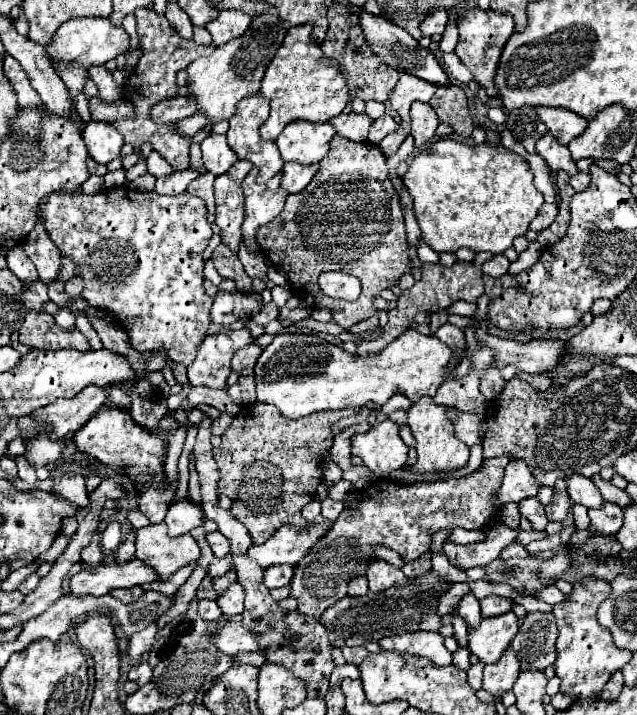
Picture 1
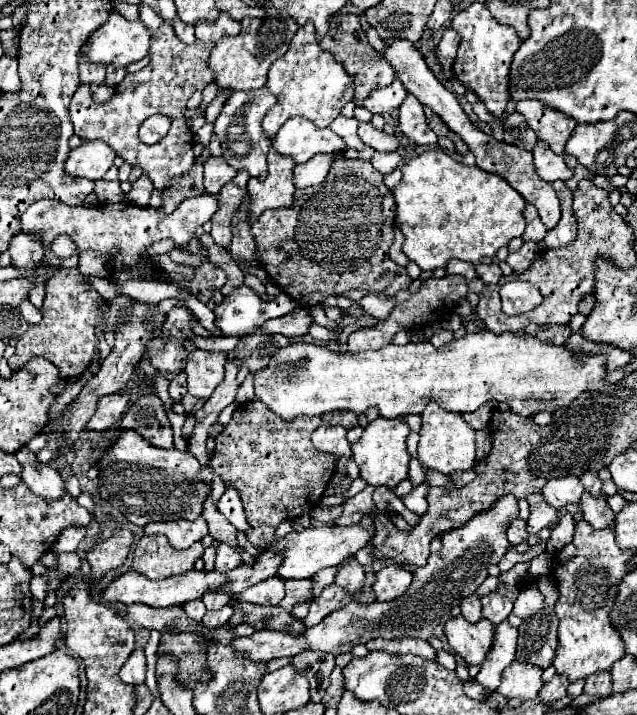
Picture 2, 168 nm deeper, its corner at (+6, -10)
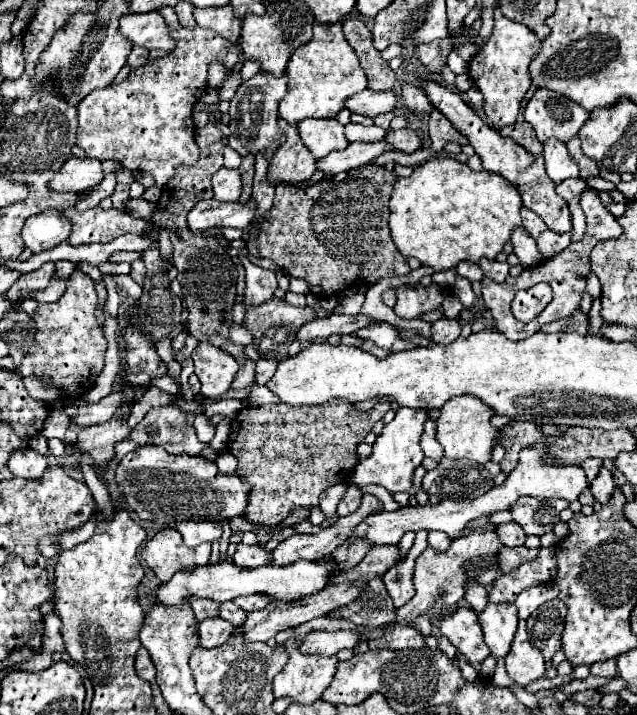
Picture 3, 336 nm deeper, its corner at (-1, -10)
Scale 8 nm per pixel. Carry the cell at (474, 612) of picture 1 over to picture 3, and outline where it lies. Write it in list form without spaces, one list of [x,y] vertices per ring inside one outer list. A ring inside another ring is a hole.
[[[467,587],[465,599],[469,601],[471,609],[477,611],[477,613],[481,613],[481,611],[485,609],[485,605],[489,603],[489,601],[487,601],[487,591],[485,591],[483,587]]]

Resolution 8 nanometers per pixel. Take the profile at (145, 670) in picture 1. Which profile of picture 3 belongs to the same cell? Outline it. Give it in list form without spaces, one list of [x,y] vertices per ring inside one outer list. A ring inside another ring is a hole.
[[[139,649],[137,651],[137,659],[135,659],[135,671],[141,679],[145,681],[153,681],[155,679],[155,665],[151,663],[151,657],[149,657],[149,651],[147,649]]]

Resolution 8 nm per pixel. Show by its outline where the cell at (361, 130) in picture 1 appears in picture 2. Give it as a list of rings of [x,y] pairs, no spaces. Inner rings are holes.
[[[360,123],[358,135],[366,145],[370,145],[376,151],[398,151],[400,149],[400,141],[396,139],[396,135],[388,135],[380,129],[374,129],[372,123]]]

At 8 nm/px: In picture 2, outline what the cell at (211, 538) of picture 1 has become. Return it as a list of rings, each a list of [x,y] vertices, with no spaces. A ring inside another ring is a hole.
[[[222,543],[218,547],[218,553],[216,553],[216,571],[228,573],[228,571],[236,569],[240,563],[242,563],[242,559],[240,559],[240,553],[236,551],[236,547],[230,547],[228,543]]]

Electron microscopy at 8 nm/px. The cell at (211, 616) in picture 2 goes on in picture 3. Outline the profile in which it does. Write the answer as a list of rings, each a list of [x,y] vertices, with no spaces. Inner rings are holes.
[[[209,617],[199,623],[199,645],[217,647],[227,641],[233,631],[233,625],[221,617]]]

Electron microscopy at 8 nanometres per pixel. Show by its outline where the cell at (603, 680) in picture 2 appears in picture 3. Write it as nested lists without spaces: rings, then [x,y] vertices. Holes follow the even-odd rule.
[[[607,661],[607,663],[595,663],[591,665],[591,673],[597,675],[597,677],[607,677],[607,679],[613,679],[617,675],[617,665],[615,661]]]

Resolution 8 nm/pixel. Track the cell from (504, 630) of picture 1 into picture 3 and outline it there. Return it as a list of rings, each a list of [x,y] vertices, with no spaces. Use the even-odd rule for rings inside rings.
[[[457,609],[439,623],[441,633],[465,655],[469,663],[483,663],[491,653],[483,641],[479,615],[471,609]]]

